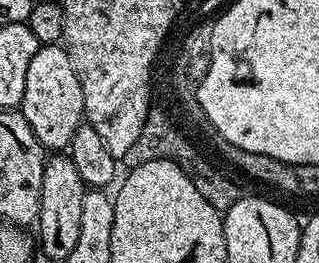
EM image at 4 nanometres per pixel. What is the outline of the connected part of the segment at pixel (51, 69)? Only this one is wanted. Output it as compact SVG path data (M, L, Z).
M44 44L41 45L38 52L34 52L34 60L30 60L30 68L26 71L26 88L22 92L22 100L18 109L23 114L26 124L30 124L34 136L38 136L38 140L44 145L45 151L60 152L63 151L60 150L63 146L64 149L71 147L74 132L78 132L78 128L85 121L86 115L82 84L74 72L72 57L69 56L63 45Z

